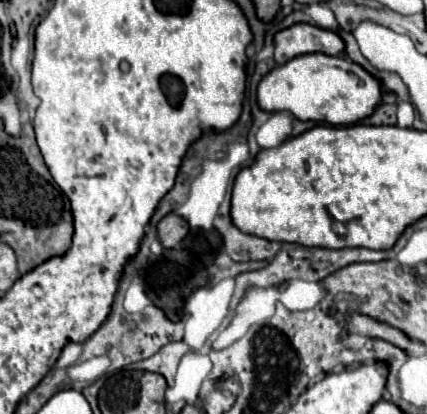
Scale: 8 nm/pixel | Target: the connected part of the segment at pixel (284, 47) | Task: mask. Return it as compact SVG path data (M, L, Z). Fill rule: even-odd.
M293 24L285 30L279 30L273 36L273 42L275 42L273 60L277 66L301 54L311 54L311 52L341 54L343 52L343 40L335 32L329 32L311 24Z

